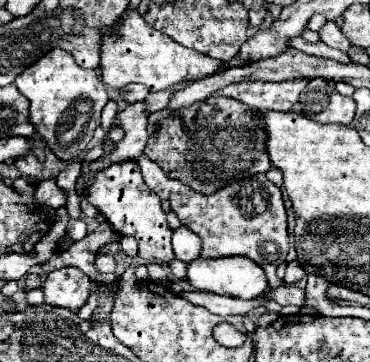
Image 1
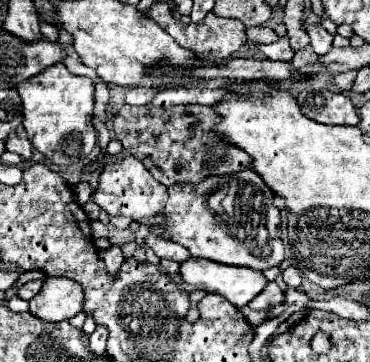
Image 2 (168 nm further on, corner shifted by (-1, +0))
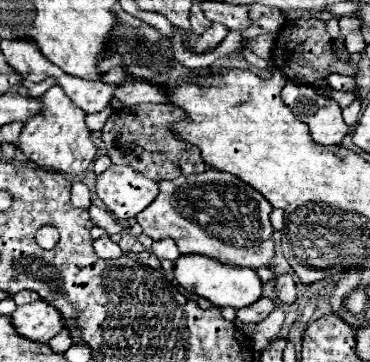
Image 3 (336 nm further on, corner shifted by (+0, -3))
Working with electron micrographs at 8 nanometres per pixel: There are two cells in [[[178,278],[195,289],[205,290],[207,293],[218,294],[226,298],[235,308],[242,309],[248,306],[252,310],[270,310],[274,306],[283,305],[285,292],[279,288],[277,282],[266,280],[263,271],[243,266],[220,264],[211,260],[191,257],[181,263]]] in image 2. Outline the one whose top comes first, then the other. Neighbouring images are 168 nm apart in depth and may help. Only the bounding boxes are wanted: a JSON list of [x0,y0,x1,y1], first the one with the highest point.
[[178,257,268,309],[248,281,285,311]]

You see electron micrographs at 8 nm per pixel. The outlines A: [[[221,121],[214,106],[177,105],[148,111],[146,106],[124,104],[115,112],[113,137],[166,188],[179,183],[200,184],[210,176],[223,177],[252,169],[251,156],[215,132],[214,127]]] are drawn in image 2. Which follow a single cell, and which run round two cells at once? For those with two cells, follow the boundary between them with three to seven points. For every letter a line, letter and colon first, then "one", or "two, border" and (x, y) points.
A: one

